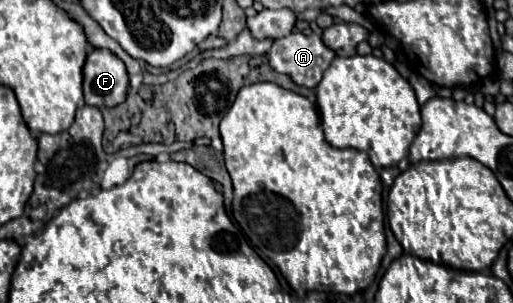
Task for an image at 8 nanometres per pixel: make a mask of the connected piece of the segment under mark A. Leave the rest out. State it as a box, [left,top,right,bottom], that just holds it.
[267,33,335,87]

